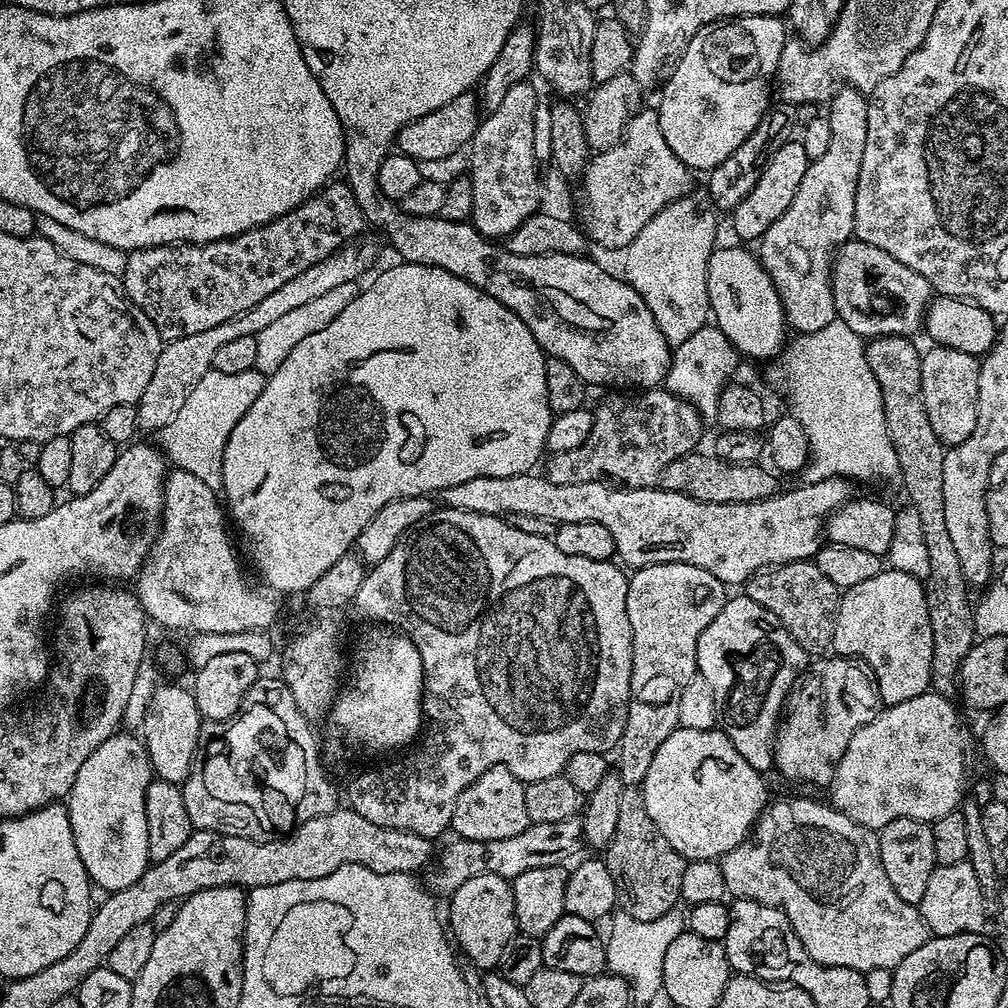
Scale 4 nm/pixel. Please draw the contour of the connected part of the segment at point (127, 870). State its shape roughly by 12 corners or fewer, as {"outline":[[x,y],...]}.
{"outline":[[117,731],[66,797],[88,878],[109,894],[150,867],[139,735]]}

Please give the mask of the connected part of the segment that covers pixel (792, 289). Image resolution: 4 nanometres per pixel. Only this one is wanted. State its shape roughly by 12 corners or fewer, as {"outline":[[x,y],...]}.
{"outline":[[868,96],[826,104],[830,146],[758,241],[789,329],[837,319],[853,239]]}

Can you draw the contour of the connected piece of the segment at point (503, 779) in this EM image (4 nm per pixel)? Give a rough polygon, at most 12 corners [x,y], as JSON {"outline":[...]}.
{"outline":[[490,766],[458,794],[461,840],[514,838],[530,823],[524,781]]}

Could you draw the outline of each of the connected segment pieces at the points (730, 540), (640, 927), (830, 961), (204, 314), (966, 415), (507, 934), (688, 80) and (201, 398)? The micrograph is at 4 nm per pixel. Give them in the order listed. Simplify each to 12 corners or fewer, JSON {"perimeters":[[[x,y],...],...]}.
{"perimeters":[[[543,474],[470,478],[447,507],[598,522],[633,569],[740,586],[812,560],[843,476],[758,502]],[[620,910],[604,949],[609,962],[640,960],[638,1000],[664,986],[670,942],[686,931],[683,911],[642,922]],[[775,800],[719,859],[814,962],[894,969],[930,933],[873,829]],[[347,183],[229,240],[135,248],[164,342],[246,314],[366,228]],[[932,346],[920,357],[926,418],[944,445],[970,438],[980,360]],[[462,882],[447,904],[455,947],[499,969],[518,932],[511,883]],[[780,16],[694,34],[658,103],[690,170],[716,168],[770,107]],[[206,373],[158,444],[175,467],[223,489],[230,430],[264,373]]]}

